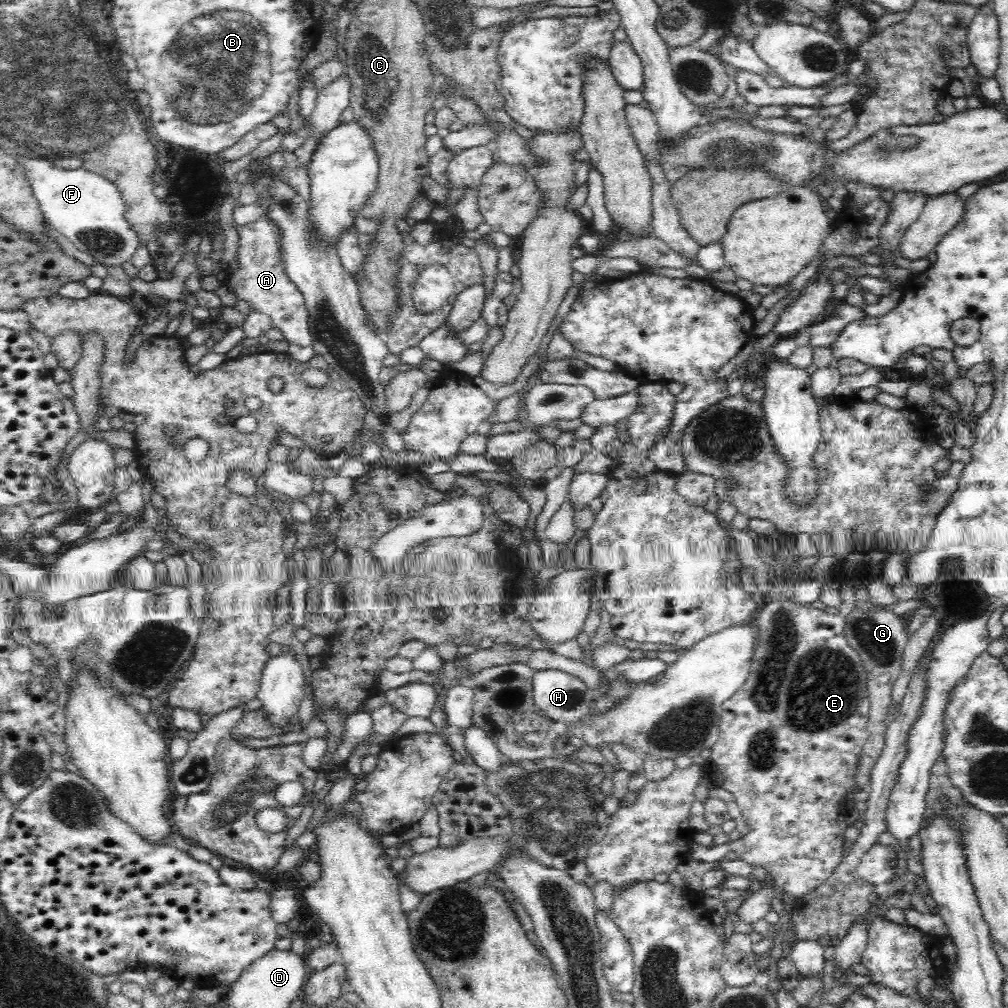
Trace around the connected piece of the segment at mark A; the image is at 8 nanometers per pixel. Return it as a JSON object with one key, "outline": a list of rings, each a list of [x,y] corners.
{"outline":[[[264,216],[246,226],[236,227],[239,235],[237,262],[239,269],[228,275],[229,289],[241,300],[247,302],[257,312],[268,314],[273,326],[282,330],[285,339],[296,346],[312,345],[309,333],[310,316],[305,305],[303,294],[289,280],[287,262],[284,262],[282,251],[283,233],[276,220]]]}

